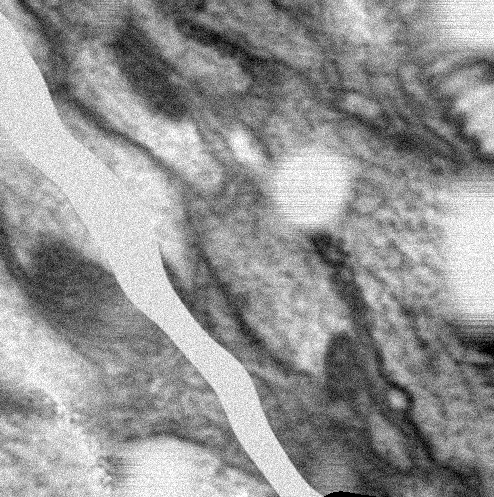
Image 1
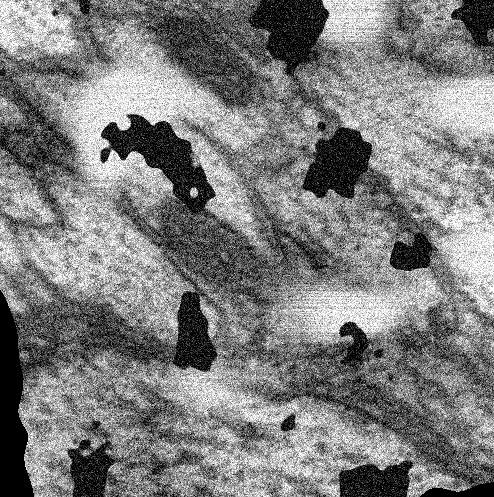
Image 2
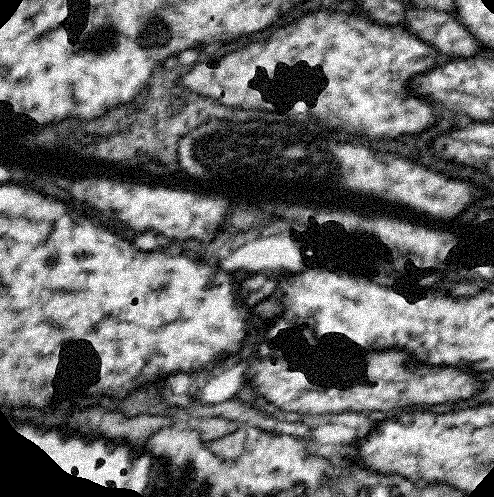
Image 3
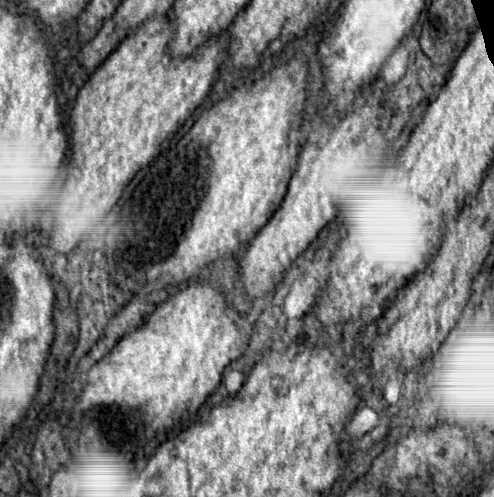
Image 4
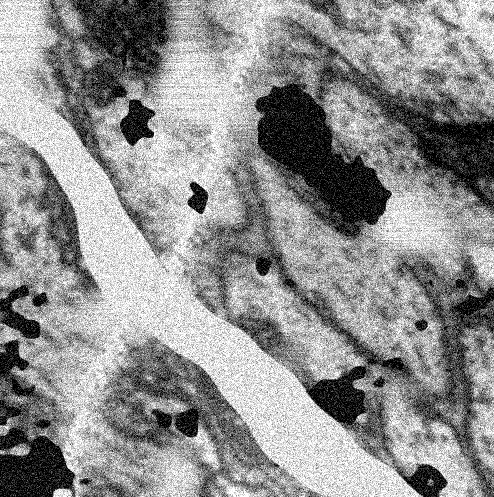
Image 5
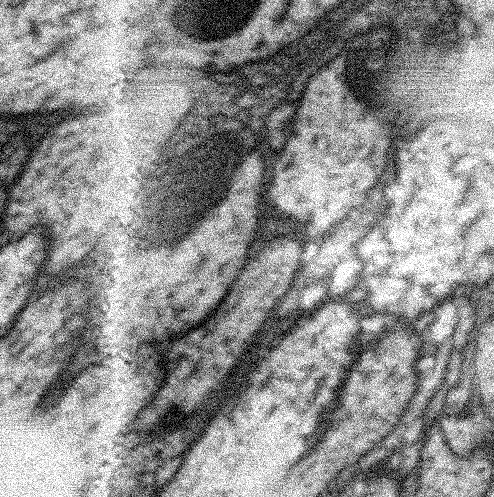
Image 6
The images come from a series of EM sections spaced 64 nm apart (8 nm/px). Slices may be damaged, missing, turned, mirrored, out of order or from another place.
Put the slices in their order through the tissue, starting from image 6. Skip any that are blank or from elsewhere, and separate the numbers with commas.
6, 4, 3, 1, 5, 2

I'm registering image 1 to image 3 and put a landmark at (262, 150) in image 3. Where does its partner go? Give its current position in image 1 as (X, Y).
(97, 320)

